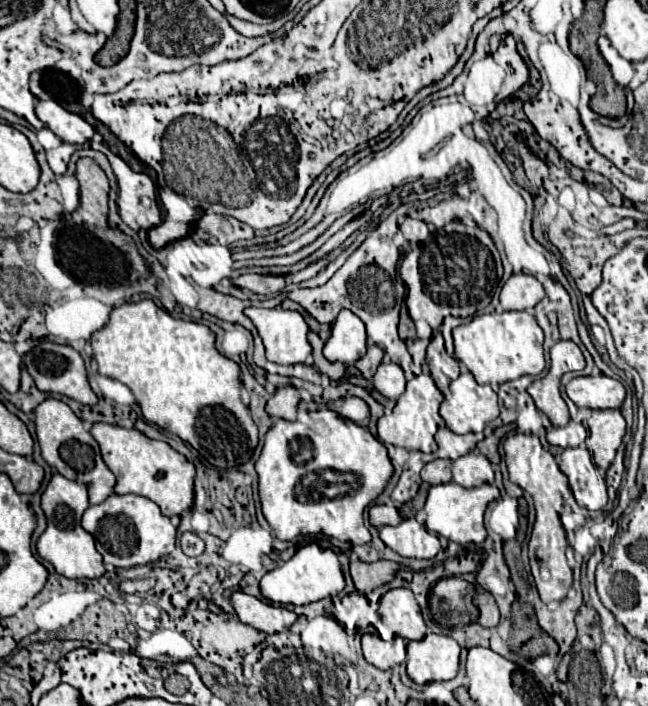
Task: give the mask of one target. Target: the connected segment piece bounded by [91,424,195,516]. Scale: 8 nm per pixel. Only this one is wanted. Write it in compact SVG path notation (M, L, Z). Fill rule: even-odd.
M93 424L91 434L101 446L101 454L107 468L117 478L115 494L145 496L153 500L161 508L161 514L165 516L175 516L191 508L195 466L185 456L175 452L167 442L151 440L135 428L127 430L111 424Z

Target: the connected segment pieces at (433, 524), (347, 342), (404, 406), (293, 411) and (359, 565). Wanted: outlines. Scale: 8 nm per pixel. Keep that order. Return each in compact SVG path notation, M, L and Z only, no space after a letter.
M455 482L431 486L425 502L425 526L429 532L445 536L457 544L481 544L487 538L487 530L483 526L483 512L491 500L499 496L499 490L491 484L481 484L477 488L463 488Z
M341 310L333 324L329 340L325 342L323 354L329 362L349 364L365 354L367 350L365 340L367 334L365 334L363 320L351 310Z
M421 374L421 376L411 378L407 382L407 390L397 400L393 412L389 416L379 418L379 422L377 422L379 440L385 442L385 444L407 448L407 450L435 452L438 446L435 440L433 440L433 436L435 436L438 427L437 422L433 418L441 418L439 414L441 402L443 402L443 394L437 390L437 386L435 386L431 376Z
M283 386L277 388L275 394L267 400L267 414L271 418L283 418L283 420L295 420L297 418L297 404L301 396L295 386Z
M351 560L351 578L355 582L355 588L363 594L387 584L393 580L395 574L395 562L389 560L377 560L377 562L361 562L361 560Z

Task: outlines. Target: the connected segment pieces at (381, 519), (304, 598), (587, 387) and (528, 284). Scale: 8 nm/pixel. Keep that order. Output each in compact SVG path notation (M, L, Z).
M375 504L369 510L369 522L379 528L379 526L397 526L403 518L399 516L395 506L387 506L387 504Z
M307 544L283 566L267 572L261 578L261 594L275 604L311 604L327 596L337 596L345 588L339 560L333 550L321 550L317 544Z
M605 374L573 378L565 386L565 392L575 402L575 406L593 408L593 410L621 408L623 400L625 400L623 384Z
M513 274L501 288L503 310L531 310L543 298L545 290L531 274Z

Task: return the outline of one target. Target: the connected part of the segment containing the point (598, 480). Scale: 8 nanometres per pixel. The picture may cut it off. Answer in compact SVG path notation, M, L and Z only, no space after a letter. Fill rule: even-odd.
M585 446L565 448L561 454L561 472L569 478L569 486L579 506L587 510L601 510L607 504L605 478Z

